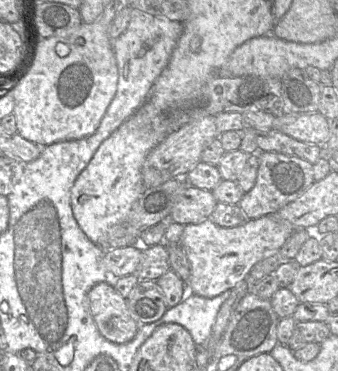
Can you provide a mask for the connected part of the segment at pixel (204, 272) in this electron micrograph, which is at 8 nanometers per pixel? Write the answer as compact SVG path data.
M276 213L248 219L241 225L224 228L211 219L184 226L180 246L191 266L188 293L213 298L244 280L253 266L269 253L278 251L296 229Z

